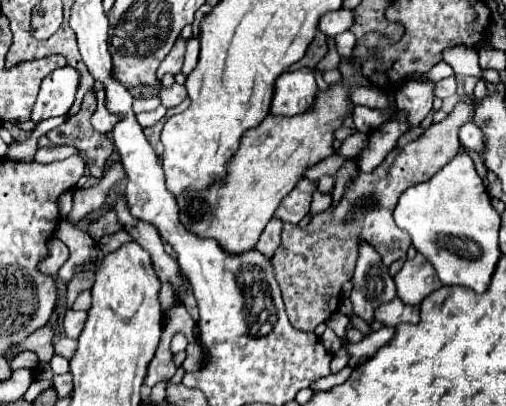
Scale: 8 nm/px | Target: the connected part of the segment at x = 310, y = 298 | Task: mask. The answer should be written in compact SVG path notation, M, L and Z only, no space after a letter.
M466 97L460 101L454 111L436 125L430 125L416 141L394 149L390 167L388 157L376 173L360 173L358 179L346 185L346 191L338 205L314 215L310 223L302 229L298 225L282 227L282 243L272 255L272 265L276 273L276 281L282 289L282 299L286 305L286 315L294 329L314 331L320 323L324 323L332 313L336 313L340 305L340 291L346 281L352 279L354 265L358 259L358 243L360 239L378 249L382 255L382 263L388 267L390 263L404 259L410 247L410 235L394 223L394 207L398 203L400 193L404 193L410 185L422 183L438 173L452 157L460 151L458 129L462 123L472 121L476 109L476 101Z

